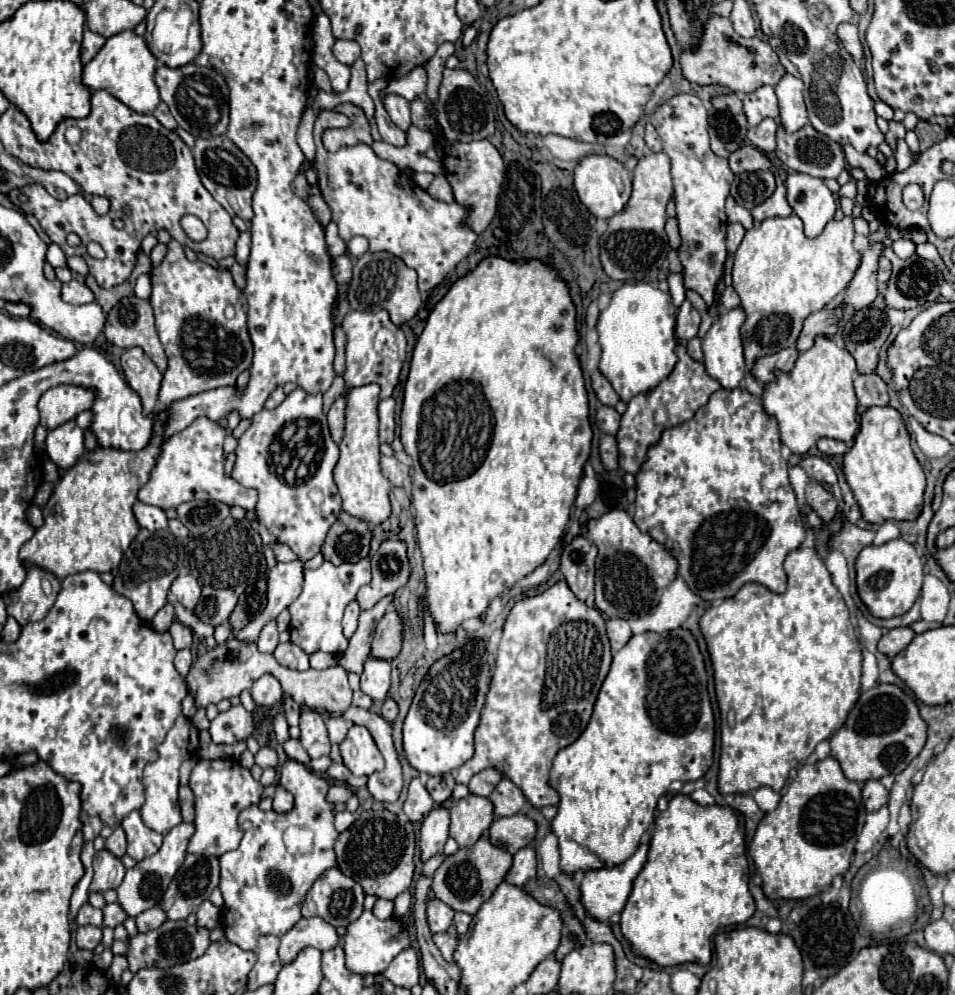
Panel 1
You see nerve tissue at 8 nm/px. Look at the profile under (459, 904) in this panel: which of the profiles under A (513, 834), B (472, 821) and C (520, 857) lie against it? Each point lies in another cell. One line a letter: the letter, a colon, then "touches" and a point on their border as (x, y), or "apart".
A: touches (499, 845)
B: touches (475, 841)
C: touches (510, 867)

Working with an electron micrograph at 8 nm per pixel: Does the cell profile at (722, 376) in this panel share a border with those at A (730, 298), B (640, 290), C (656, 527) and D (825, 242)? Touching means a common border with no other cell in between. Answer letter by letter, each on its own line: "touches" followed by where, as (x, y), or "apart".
A: touches (732, 308)
B: apart
C: touches (731, 389)
D: touches (742, 338)

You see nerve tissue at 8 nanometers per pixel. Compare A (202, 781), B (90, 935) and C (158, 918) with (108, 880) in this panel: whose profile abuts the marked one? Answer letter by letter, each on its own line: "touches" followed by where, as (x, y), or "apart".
A: apart
B: apart
C: apart

